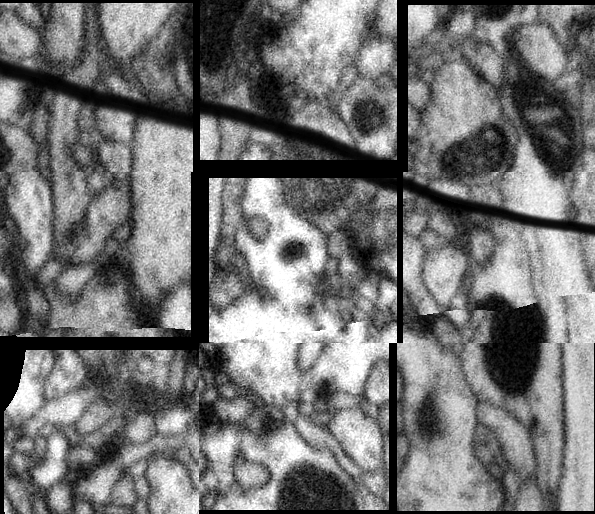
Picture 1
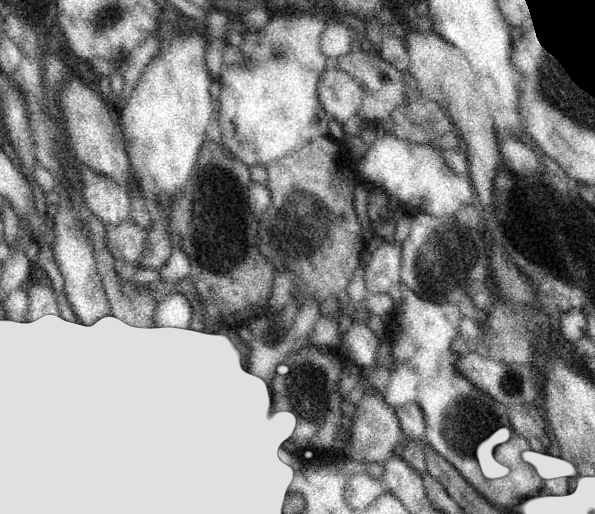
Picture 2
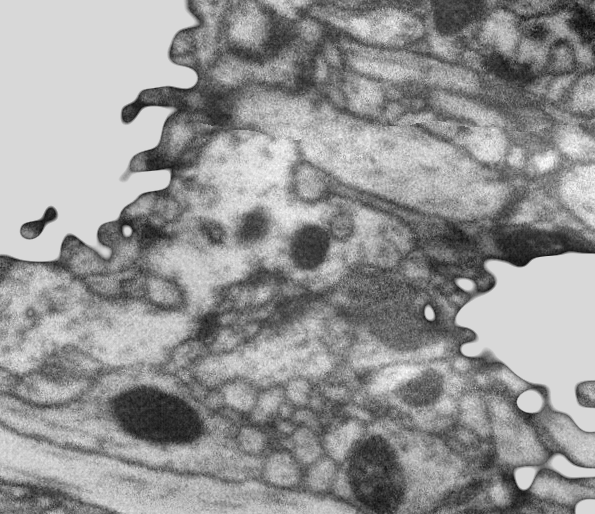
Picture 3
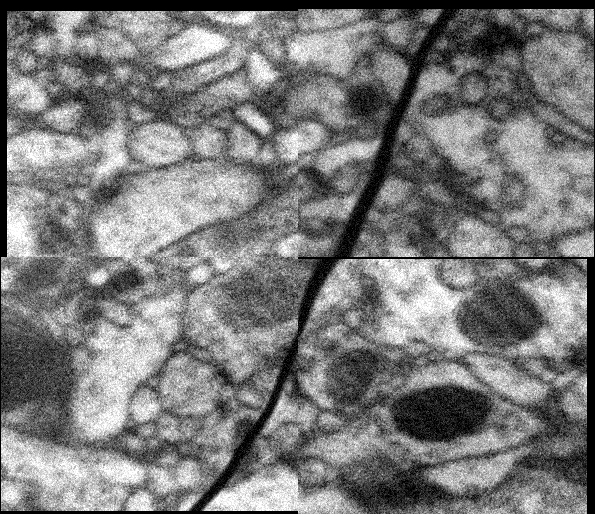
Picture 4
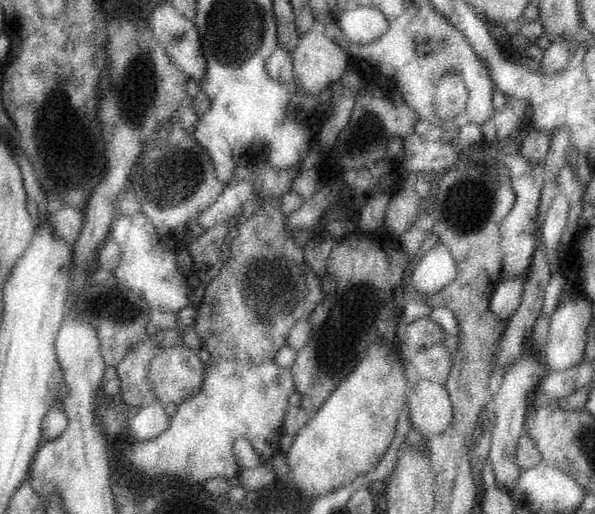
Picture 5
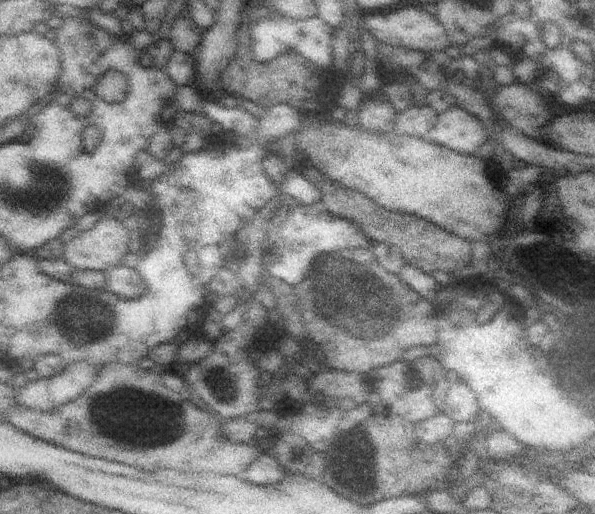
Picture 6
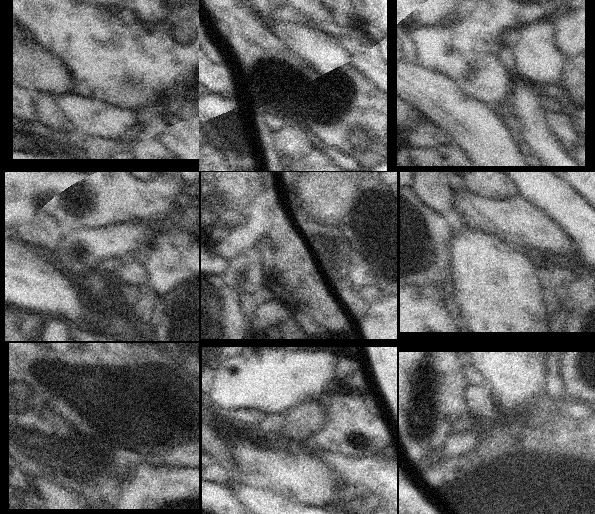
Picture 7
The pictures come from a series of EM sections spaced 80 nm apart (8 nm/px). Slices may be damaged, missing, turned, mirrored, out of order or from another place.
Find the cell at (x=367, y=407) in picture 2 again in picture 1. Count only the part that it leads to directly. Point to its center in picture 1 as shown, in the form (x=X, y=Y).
(x=362, y=437)

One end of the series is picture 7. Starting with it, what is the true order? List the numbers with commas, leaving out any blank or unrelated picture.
7, 2, 5, 4, 6, 1, 3

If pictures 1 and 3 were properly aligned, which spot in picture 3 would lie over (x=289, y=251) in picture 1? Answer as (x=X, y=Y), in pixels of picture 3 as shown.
(x=312, y=247)

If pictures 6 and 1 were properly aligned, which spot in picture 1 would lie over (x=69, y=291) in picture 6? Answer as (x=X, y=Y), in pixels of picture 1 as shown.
(x=412, y=452)

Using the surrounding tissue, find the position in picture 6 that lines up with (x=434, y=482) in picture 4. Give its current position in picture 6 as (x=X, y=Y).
(x=140, y=487)

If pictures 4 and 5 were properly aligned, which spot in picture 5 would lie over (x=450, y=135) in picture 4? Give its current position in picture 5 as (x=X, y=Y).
(x=421, y=88)

